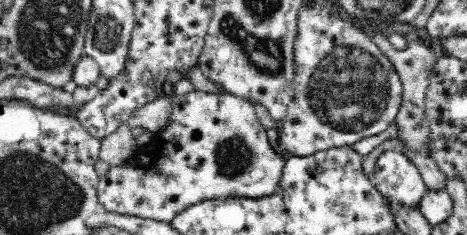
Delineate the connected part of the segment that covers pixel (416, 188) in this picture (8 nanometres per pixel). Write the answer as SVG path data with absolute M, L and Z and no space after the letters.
M388 150L378 158L373 184L380 190L384 199L391 200L391 202L400 202L401 204L410 204L413 208L418 208L418 202L427 190L418 169L399 150Z

